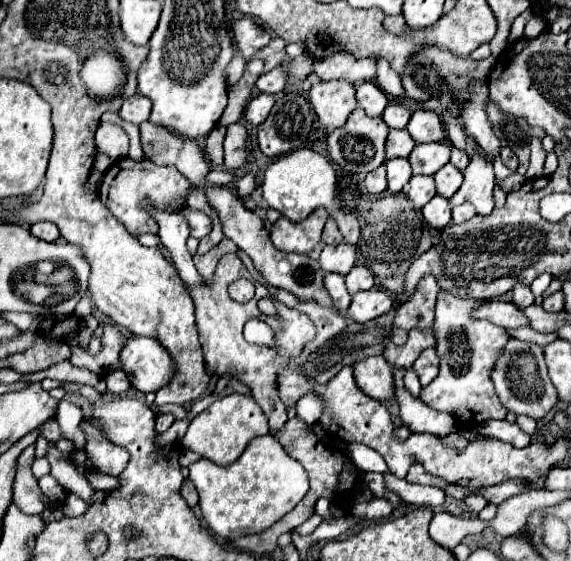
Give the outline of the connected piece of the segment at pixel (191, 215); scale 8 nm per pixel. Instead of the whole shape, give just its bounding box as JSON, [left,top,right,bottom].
[177,200,211,238]

